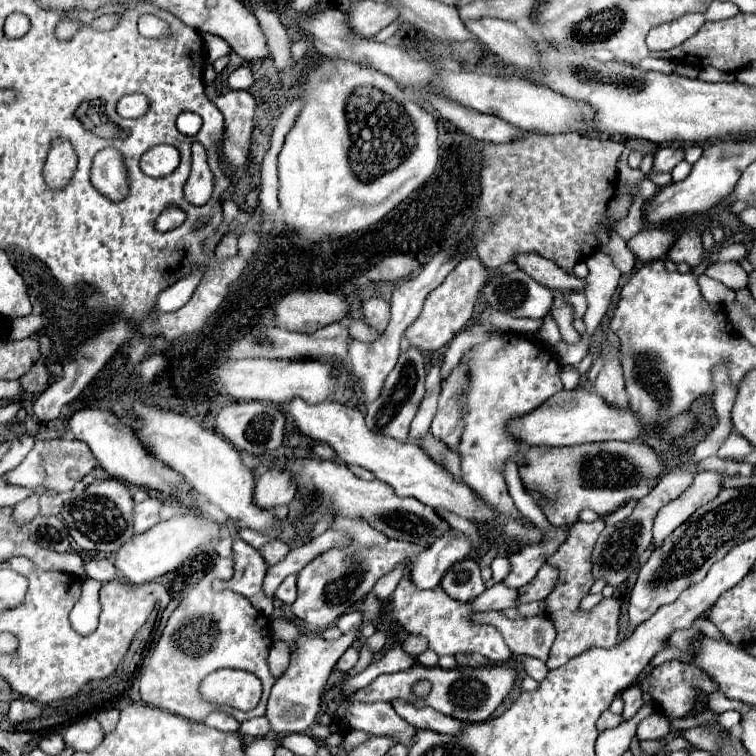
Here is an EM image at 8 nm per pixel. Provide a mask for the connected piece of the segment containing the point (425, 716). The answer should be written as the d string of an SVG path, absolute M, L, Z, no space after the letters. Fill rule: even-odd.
M391 702L395 712L405 718L411 726L415 726L417 730L433 730L439 734L463 734L467 722L461 722L457 718L449 718L433 708L415 708L409 706L409 702Z

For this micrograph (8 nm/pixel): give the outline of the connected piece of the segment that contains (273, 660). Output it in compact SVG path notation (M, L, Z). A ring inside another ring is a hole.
M275 642L269 652L269 668L275 678L283 676L283 672L289 666L289 648L283 642Z

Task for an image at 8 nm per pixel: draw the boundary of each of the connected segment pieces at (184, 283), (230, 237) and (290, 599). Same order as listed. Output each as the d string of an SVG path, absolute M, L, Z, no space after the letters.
M195 264L192 269L191 276L175 282L173 286L169 286L167 290L163 290L157 296L157 310L159 312L173 312L173 310L179 310L181 306L185 306L185 302L189 302L197 282L201 280L201 268L200 265Z
M227 234L221 244L217 246L217 256L225 258L225 256L235 256L237 254L237 236L235 234Z
M297 574L293 576L287 576L283 582L281 582L281 586L277 588L277 594L275 594L275 598L279 598L281 602L285 602L285 604L293 604L295 602L295 598L297 598L297 586L295 586L295 580L297 580Z

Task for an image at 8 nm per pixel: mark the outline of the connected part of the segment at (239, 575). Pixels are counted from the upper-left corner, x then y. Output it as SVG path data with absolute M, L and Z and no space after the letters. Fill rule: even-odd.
M243 540L233 542L233 568L235 574L229 580L229 588L241 596L245 596L257 610L271 616L273 600L265 598L261 590L261 582L265 578L267 564L261 558L259 550L249 546Z

